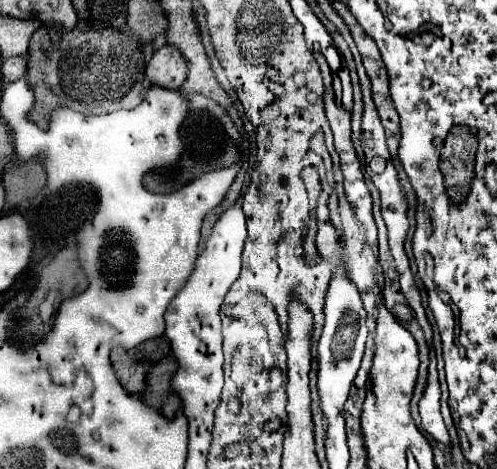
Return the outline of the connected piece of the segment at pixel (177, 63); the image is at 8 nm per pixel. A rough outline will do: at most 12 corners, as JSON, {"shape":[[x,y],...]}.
{"shape":[[163,45],[145,73],[155,85],[179,89],[187,61],[177,47]]}

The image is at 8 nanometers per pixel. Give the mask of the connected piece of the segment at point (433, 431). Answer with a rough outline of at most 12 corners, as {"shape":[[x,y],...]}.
{"shape":[[439,383],[425,387],[419,401],[421,425],[435,441],[451,447]]}

